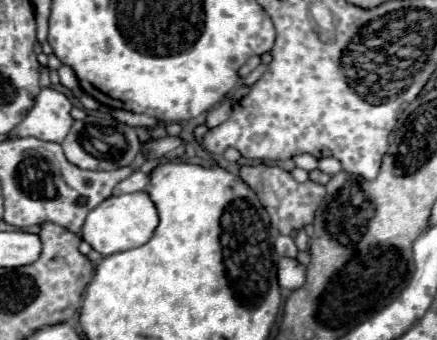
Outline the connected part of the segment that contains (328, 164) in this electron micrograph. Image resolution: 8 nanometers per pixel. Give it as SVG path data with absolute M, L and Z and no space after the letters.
M331 156L329 158L321 158L319 160L319 170L323 170L329 176L333 176L333 174L337 174L341 170L341 162L337 158L331 158Z

